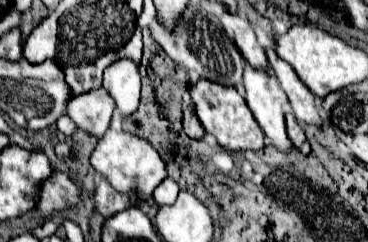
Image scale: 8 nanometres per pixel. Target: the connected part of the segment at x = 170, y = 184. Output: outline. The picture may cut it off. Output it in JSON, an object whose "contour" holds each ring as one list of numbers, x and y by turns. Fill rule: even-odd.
{"contour":[[166,178,166,180,162,180,160,186,154,190,154,200,156,200,156,204,160,204,160,206,172,204,172,202,176,200,178,192,180,192,180,186,178,186,172,178]]}

